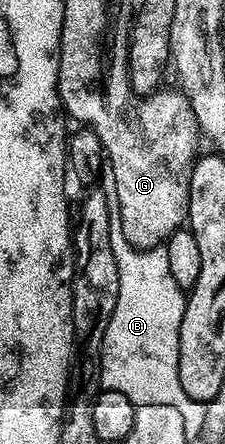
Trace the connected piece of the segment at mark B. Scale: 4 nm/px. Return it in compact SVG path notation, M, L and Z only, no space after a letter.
M113 189L107 190L106 196L111 212L112 253L120 273L120 293L116 297L116 309L112 309L112 317L104 329L102 350L98 352L98 382L107 391L124 393L135 407L172 405L172 409L184 417L187 428L201 428L205 406L184 393L178 372L180 321L186 308L184 289L176 285L176 277L172 277L165 246L134 247L128 237L124 237L118 212L120 197L116 197Z

